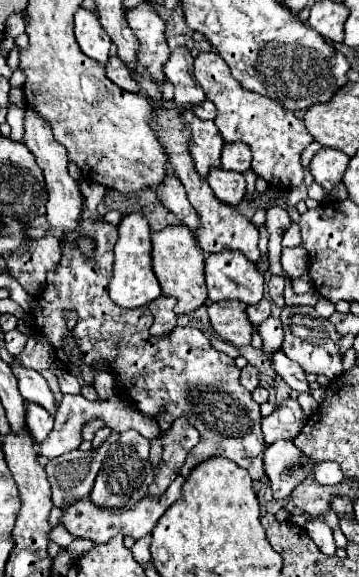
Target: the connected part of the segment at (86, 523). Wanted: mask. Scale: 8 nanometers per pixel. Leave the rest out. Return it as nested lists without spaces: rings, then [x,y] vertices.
[[[177,476],[171,486],[167,488],[167,492],[161,496],[161,498],[143,498],[139,500],[135,506],[131,508],[119,508],[119,510],[101,510],[97,508],[89,498],[83,498],[79,500],[77,504],[69,506],[63,510],[63,524],[67,526],[67,530],[79,538],[89,538],[93,540],[95,544],[105,544],[109,542],[113,536],[121,534],[121,536],[131,536],[133,540],[139,540],[139,538],[145,538],[151,534],[151,530],[155,528],[157,520],[165,514],[165,510],[177,502],[181,498],[181,488],[183,488],[183,482],[185,478],[183,476]]]

